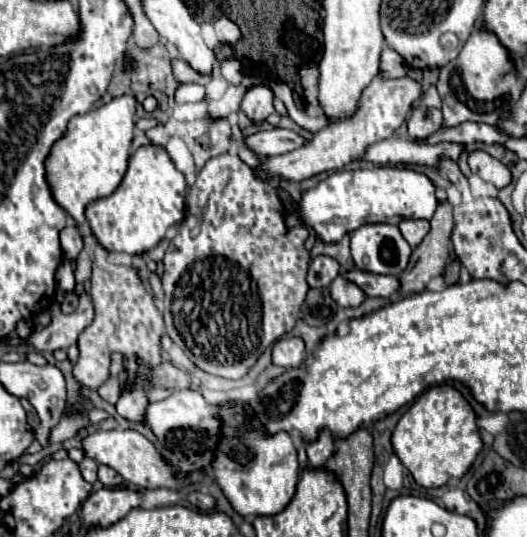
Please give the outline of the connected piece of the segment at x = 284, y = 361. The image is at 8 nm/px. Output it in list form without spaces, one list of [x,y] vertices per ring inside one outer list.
[[[289,337],[289,339],[279,339],[275,345],[273,345],[273,351],[271,351],[271,361],[273,365],[279,365],[279,367],[297,367],[301,365],[305,359],[305,345],[299,337]]]

